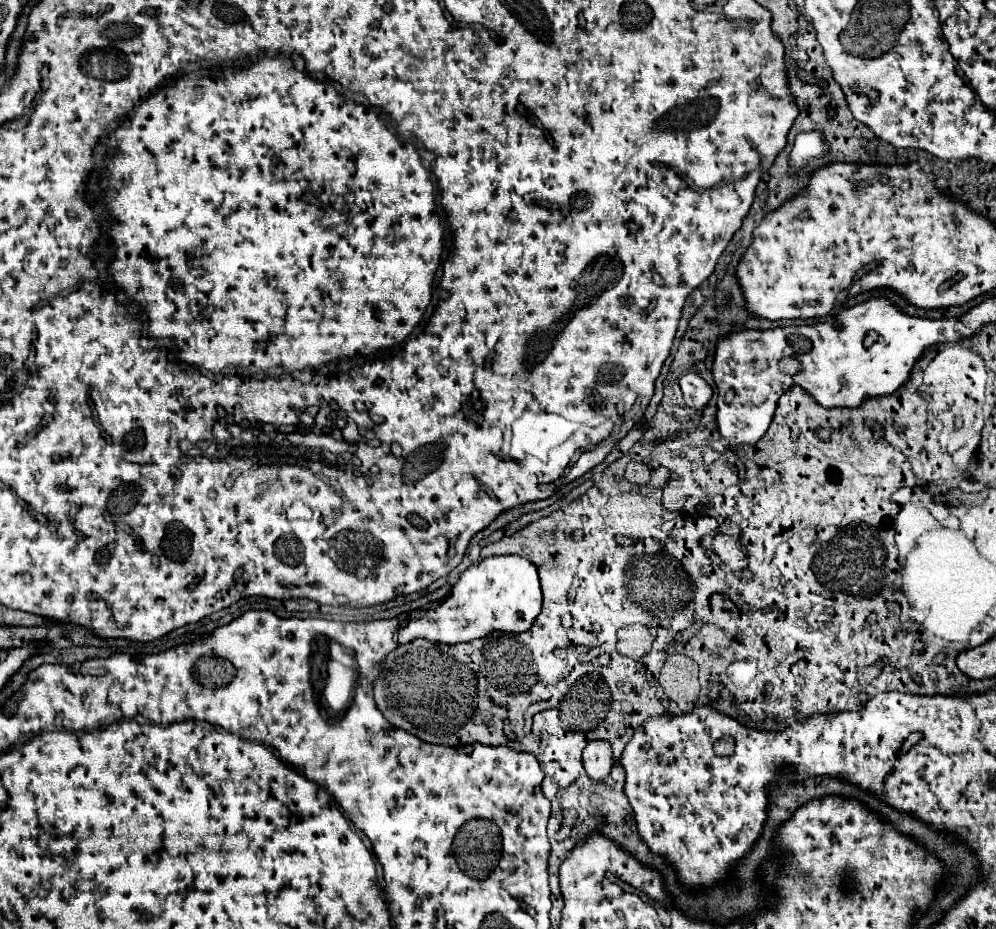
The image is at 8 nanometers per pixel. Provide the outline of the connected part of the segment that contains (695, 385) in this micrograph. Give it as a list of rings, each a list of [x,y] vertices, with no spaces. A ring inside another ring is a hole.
[[[684,374],[680,378],[680,388],[684,392],[684,402],[690,408],[704,408],[712,398],[712,388],[698,374]]]

